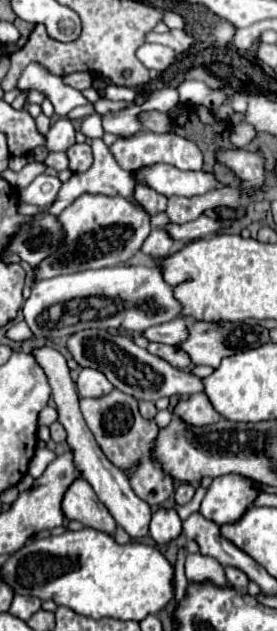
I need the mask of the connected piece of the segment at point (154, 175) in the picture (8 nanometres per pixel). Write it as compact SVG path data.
M148 165L144 169L136 169L134 173L136 181L144 181L144 185L152 185L156 193L160 195L202 195L206 191L212 191L220 187L216 177L212 173L204 171L180 171L172 165Z

